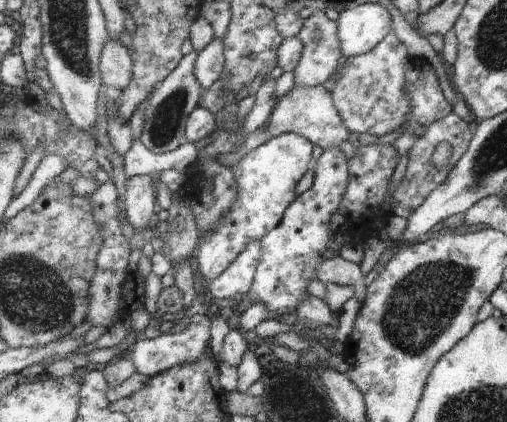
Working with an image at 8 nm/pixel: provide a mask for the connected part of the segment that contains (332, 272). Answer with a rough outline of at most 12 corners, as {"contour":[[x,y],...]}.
{"contour":[[339,255],[324,259],[316,278],[324,284],[352,286],[364,300],[366,283],[358,264]]}

